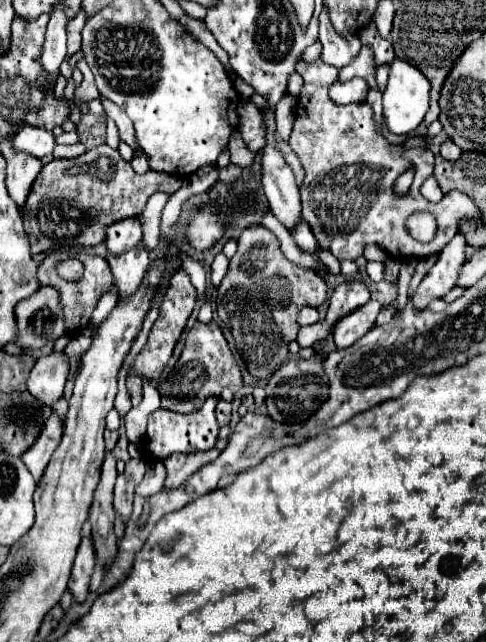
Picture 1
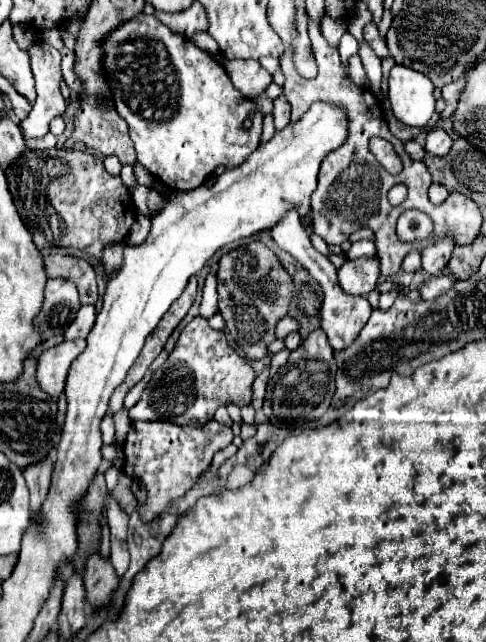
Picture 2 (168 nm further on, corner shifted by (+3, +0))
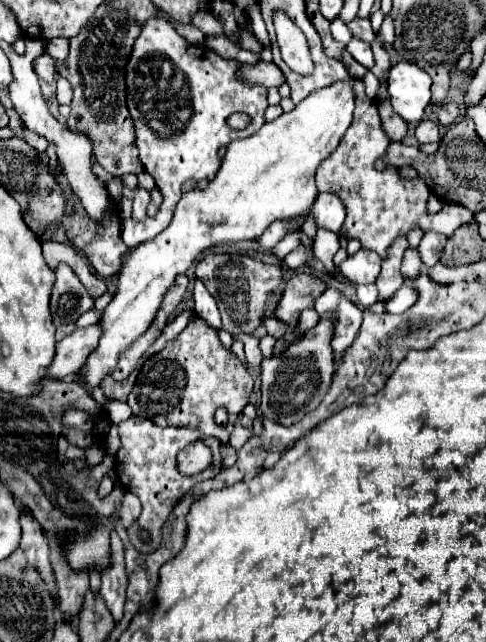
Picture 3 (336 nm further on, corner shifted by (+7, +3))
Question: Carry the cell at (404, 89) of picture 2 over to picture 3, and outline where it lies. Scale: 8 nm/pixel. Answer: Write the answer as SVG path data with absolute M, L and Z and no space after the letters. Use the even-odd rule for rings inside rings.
M408 61L390 69L388 93L392 109L408 123L422 121L422 115L430 103L430 75Z

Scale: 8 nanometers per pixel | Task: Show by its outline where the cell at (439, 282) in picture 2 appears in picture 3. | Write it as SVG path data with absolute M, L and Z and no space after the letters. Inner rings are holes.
M402 285L386 303L386 311L392 313L392 315L400 315L404 313L408 307L412 307L418 299L418 293L414 287L408 287L408 285Z

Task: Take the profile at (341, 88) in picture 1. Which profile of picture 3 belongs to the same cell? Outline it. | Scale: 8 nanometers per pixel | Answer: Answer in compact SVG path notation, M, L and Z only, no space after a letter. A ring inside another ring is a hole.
M336 19L336 21L330 23L330 33L332 33L332 37L334 37L336 41L340 41L340 43L344 43L344 45L352 39L352 33L348 31L346 23L340 21L340 19Z

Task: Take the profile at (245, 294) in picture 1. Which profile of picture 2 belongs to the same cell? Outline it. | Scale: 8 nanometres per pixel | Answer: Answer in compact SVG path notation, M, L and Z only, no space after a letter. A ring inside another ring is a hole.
M260 240L226 252L220 258L218 276L218 312L222 314L230 336L248 360L268 356L268 344L276 340L276 324L288 314L290 300L296 294L292 276L278 256Z

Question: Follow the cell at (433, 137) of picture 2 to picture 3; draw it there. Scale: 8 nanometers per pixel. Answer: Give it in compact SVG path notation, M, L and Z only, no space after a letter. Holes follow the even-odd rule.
M422 121L418 127L416 127L416 139L420 143L438 143L440 141L440 127L438 123L434 121Z

